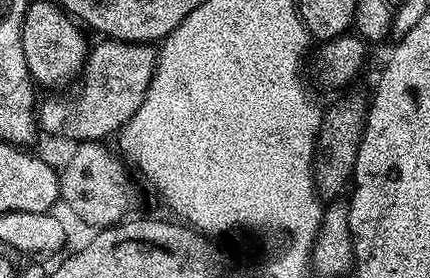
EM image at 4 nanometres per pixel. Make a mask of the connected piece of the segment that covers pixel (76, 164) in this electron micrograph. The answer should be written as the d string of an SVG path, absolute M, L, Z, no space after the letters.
M101 141L77 143L65 168L60 168L59 171L63 203L83 222L90 223L93 229L112 227L122 222L130 214L129 206L133 203L133 187L125 176L126 164L113 147L111 149L105 146L109 145Z

